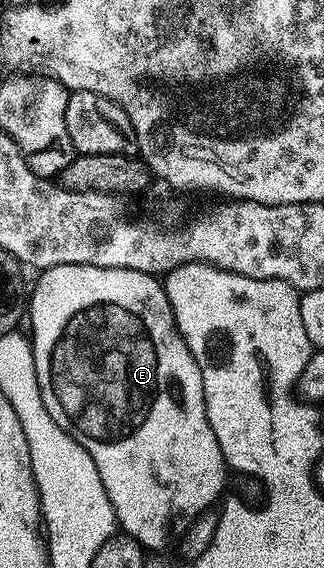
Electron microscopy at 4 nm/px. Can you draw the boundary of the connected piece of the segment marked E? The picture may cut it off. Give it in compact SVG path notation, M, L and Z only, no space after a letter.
M58 265L52 269L42 270L38 277L39 282L36 283L35 290L32 293L30 290L29 293L29 336L43 405L49 411L53 423L57 423L61 431L77 439L77 443L81 443L81 447L89 451L93 463L97 463L97 471L101 475L101 483L105 483L105 491L115 512L118 528L128 533L135 542L143 546L144 550L163 549L167 545L167 536L171 533L171 513L175 517L194 519L208 512L212 508L211 504L224 496L223 488L226 487L229 476L227 461L223 458L223 452L217 443L217 435L213 435L213 427L209 427L203 380L197 367L197 359L193 359L185 339L179 334L167 292L163 289L163 282L158 276L136 269L92 265Z

